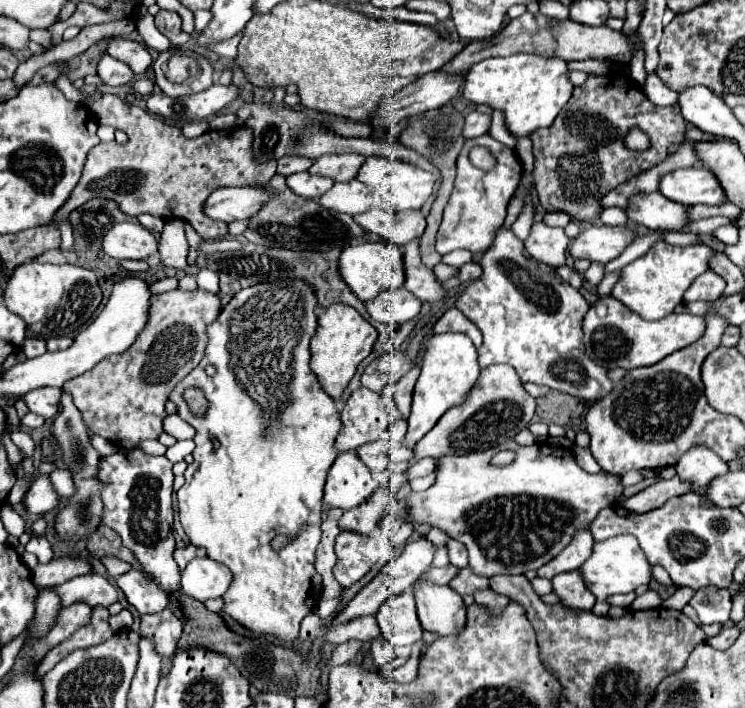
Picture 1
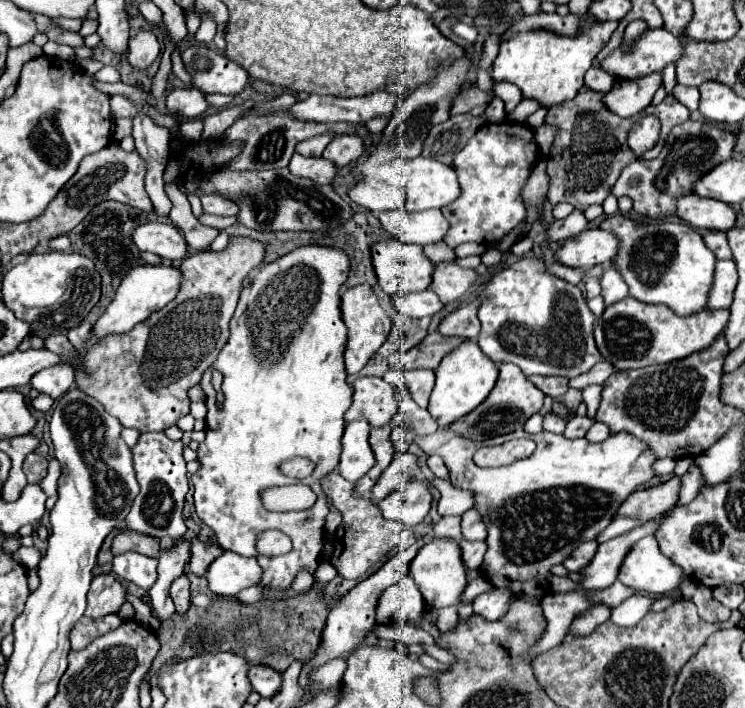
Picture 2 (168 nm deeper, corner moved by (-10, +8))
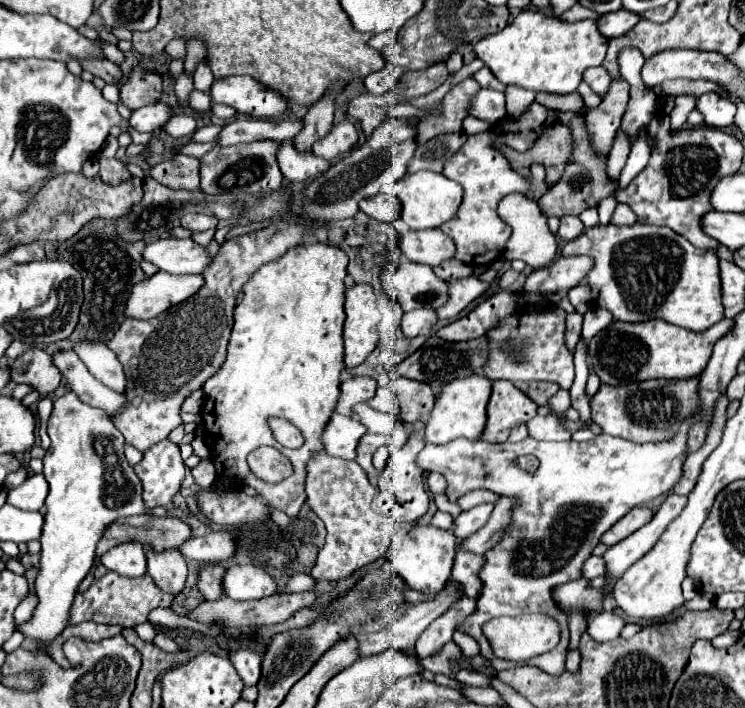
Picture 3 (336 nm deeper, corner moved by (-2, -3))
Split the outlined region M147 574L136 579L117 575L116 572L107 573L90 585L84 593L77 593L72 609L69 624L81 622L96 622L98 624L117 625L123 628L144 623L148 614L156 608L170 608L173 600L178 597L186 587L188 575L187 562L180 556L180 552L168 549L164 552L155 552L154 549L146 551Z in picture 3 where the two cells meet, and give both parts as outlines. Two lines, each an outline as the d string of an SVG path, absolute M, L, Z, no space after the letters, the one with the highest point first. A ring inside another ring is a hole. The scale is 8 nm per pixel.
M168 549L164 552L146 551L147 574L151 575L154 584L163 592L178 597L186 587L188 575L187 562L180 556L180 552Z
M116 572L107 573L90 585L84 593L77 593L72 609L69 624L81 622L96 622L98 624L117 625L123 628L144 623L148 614L156 608L170 608L175 596L163 592L151 579L151 575L144 574L136 579L117 575Z

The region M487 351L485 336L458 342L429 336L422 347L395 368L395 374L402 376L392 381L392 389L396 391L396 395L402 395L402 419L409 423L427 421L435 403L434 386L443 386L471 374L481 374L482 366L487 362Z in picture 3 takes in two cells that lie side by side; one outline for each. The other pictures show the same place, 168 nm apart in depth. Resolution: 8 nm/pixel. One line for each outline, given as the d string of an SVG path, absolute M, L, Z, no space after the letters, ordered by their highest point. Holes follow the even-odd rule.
M429 336L422 347L397 364L395 374L434 386L443 386L471 374L481 374L482 366L487 362L487 351L485 336L458 342L443 341L437 336Z
M397 377L392 381L396 395L402 395L402 419L409 423L427 421L435 403L434 385Z

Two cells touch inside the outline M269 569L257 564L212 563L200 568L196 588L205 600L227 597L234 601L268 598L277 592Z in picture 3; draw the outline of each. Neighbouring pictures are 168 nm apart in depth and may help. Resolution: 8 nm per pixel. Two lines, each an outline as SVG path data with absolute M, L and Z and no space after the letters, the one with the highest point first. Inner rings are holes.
M212 563L200 568L196 581L196 588L205 600L214 601L223 596L222 578L226 571L224 563Z
M228 564L222 578L223 597L234 601L268 598L277 592L269 569L257 564Z

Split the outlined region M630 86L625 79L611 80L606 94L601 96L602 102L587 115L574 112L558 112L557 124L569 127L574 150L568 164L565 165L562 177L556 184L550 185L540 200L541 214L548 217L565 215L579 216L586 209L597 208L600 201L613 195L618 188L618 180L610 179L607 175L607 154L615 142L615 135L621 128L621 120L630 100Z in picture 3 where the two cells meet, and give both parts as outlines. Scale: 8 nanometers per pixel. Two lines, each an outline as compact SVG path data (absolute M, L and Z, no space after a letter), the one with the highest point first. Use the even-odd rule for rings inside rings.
M625 79L611 80L602 102L585 115L589 142L598 156L607 155L621 128L621 120L630 100L630 86Z
M558 112L557 124L569 127L574 150L572 150L568 164L565 165L562 177L556 184L550 185L538 200L541 214L546 218L560 218L565 215L579 216L586 209L597 208L602 199L613 195L618 188L618 180L610 179L607 175L607 155L598 156L593 152L592 144L589 142L585 115L574 112Z

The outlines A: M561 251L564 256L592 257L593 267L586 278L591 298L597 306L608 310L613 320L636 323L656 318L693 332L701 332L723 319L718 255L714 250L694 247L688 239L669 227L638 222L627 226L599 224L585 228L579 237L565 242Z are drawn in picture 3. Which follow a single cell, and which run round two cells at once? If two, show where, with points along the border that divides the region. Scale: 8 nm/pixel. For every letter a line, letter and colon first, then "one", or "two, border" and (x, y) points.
A: one

